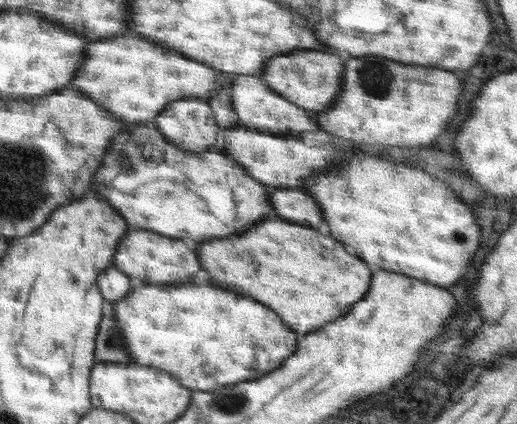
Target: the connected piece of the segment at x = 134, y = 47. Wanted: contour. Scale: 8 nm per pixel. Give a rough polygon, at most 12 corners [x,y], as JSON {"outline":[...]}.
{"outline":[[142,34],[91,41],[67,87],[122,123],[229,91],[236,74]]}

